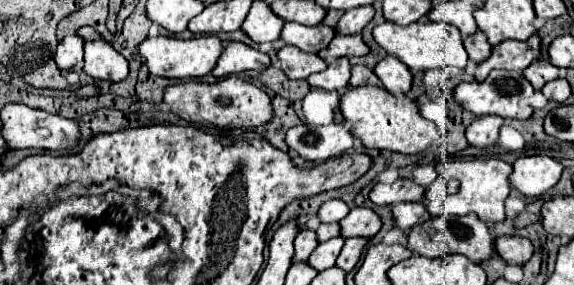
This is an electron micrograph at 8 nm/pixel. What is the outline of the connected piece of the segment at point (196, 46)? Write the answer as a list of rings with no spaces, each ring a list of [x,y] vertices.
[[[157,35],[157,37],[147,37],[139,45],[139,53],[141,53],[143,61],[149,65],[149,71],[153,75],[173,77],[173,79],[193,79],[193,77],[207,75],[215,67],[221,51],[223,51],[223,45],[217,35],[199,35],[193,39]]]

